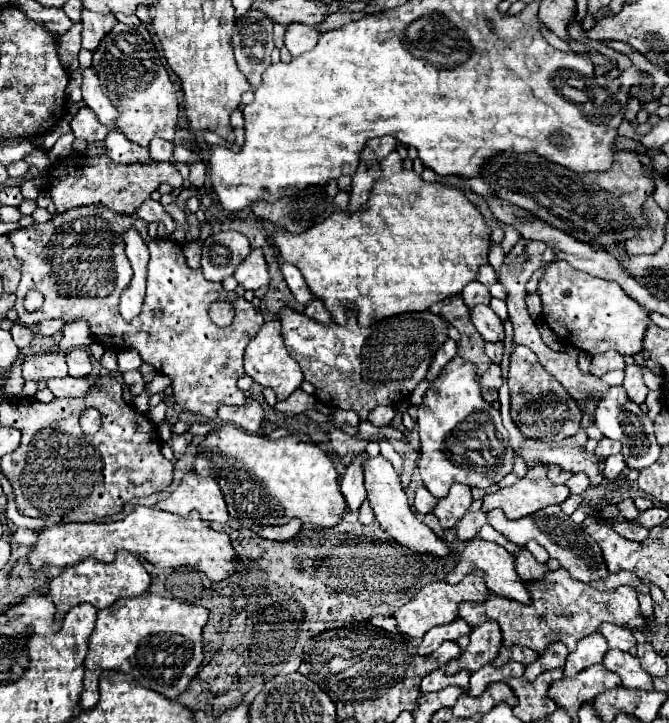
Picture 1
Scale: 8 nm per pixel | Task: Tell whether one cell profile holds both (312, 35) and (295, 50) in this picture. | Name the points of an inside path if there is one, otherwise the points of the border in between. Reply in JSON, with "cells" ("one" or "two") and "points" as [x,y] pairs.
{"cells":"one","points":[[305,42]]}

